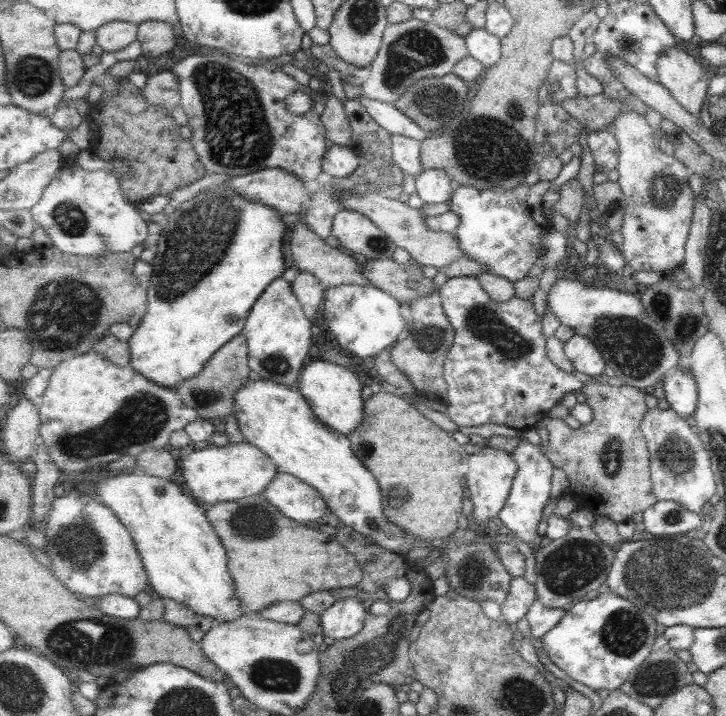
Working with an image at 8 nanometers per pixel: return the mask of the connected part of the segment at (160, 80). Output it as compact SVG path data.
M163 71L147 78L147 84L142 89L153 105L159 105L169 110L182 102L179 76L175 71Z

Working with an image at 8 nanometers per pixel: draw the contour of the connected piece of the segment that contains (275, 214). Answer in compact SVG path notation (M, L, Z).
M227 184L200 191L190 201L174 205L167 212L167 224L157 240L155 259L151 262L153 276L144 285L148 292L147 313L129 342L132 368L172 389L202 373L215 353L243 331L259 297L287 270L283 252L287 230L289 226L281 211L251 201Z

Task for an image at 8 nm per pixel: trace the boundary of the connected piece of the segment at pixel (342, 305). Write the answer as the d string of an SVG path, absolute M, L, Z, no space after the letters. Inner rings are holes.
M343 284L328 287L322 309L323 320L328 330L335 336L338 346L347 349L358 361L365 360L369 356L377 356L385 348L396 345L412 326L409 326L401 316L400 300L373 284L371 286Z

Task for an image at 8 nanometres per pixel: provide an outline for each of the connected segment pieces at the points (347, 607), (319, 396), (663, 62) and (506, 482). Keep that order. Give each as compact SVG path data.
M357 597L338 598L321 616L323 634L335 640L357 636L365 627L368 607Z
M313 356L302 371L299 391L324 424L349 436L363 424L366 415L366 402L361 396L363 385L353 369Z
M677 44L663 51L655 61L657 82L689 114L698 116L703 100L707 98L707 70Z
M485 446L482 452L466 456L467 488L470 502L474 507L473 518L483 530L487 526L487 521L498 516L506 507L518 470L518 461L507 450Z

